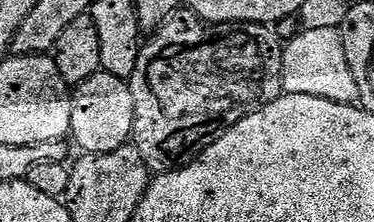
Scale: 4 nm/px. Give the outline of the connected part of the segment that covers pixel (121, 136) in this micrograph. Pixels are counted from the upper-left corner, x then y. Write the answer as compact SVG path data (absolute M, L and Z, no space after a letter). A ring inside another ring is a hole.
M103 71L75 86L72 94L71 140L81 145L84 153L109 153L129 144L134 123L134 99L129 82Z

